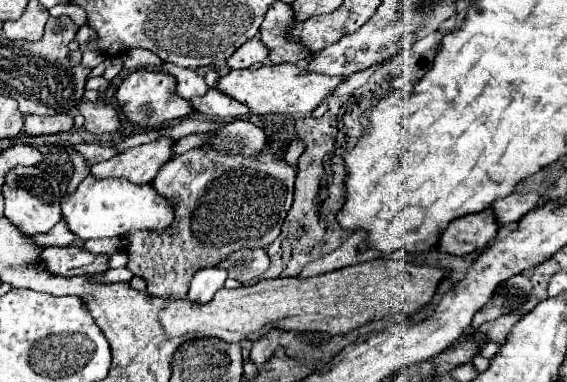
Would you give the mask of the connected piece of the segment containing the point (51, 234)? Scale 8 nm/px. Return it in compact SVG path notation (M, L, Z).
M66 221L56 223L46 235L42 237L32 237L32 241L38 241L38 245L42 247L66 247L66 245L74 245L78 243L78 237L68 229Z

